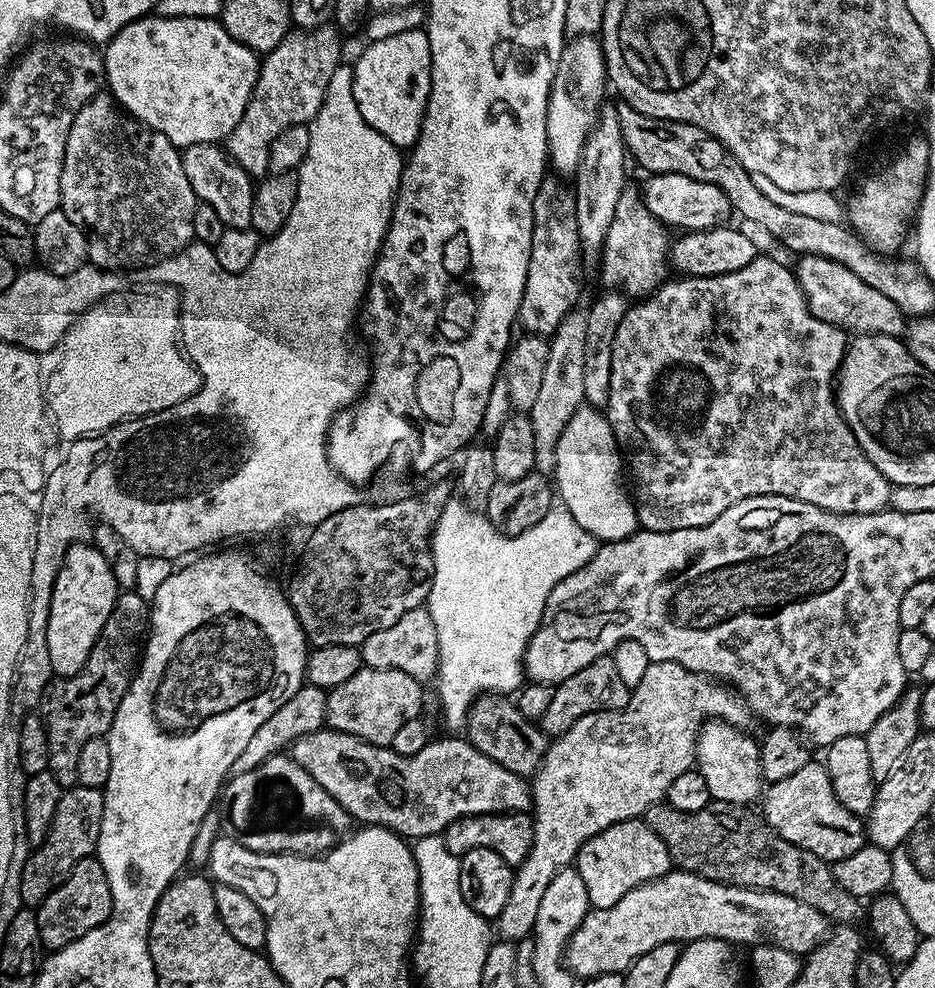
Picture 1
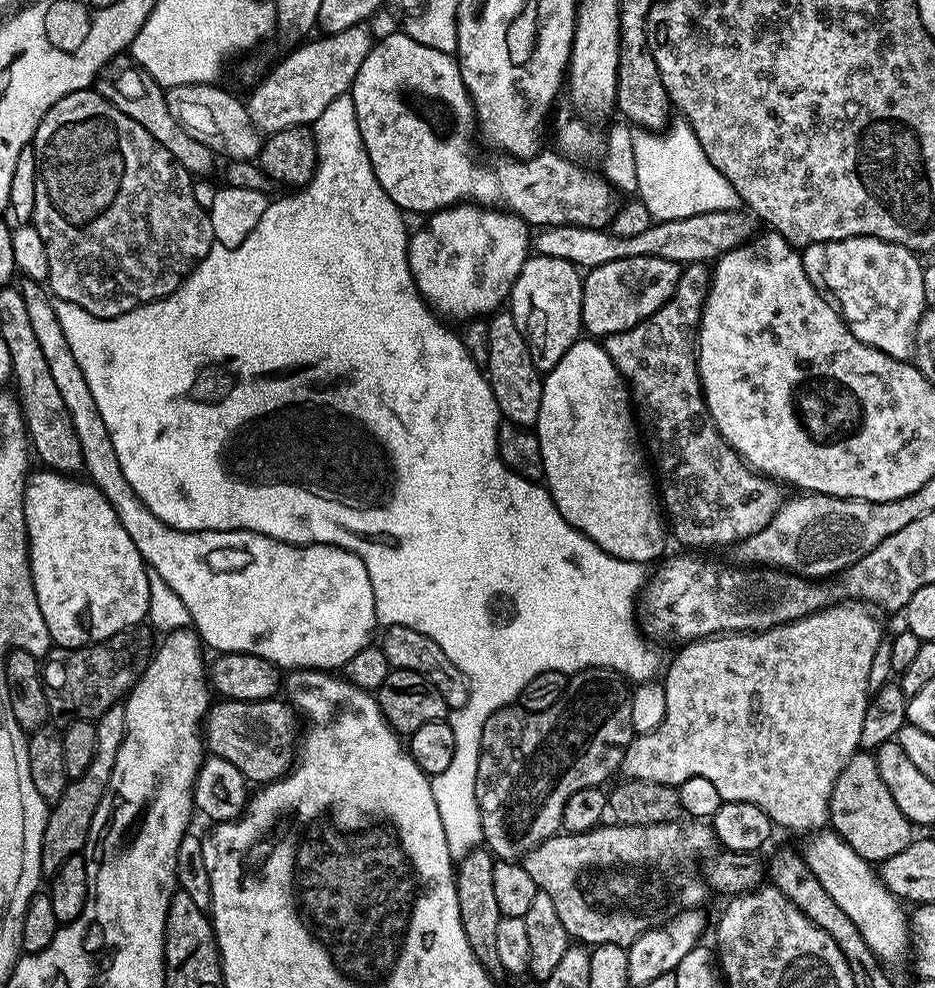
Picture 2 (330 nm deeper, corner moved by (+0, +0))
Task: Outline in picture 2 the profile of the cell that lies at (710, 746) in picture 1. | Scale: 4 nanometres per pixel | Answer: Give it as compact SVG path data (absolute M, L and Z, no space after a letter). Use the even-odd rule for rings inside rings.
M820 830L805 840L808 841L802 844L802 853L806 866L810 866L810 870L814 870L814 878L818 878L818 882L822 882L822 890L826 890L826 894L830 894L830 898L834 898L834 902L838 902L838 906L845 912L846 918L850 918L850 922L854 922L854 926L858 926L858 934L862 934L862 938L866 940L866 946L870 946L870 950L877 959L885 965L902 963L904 955L907 952L909 955L910 952L910 920L906 912L904 916L905 905L900 897L895 896L880 881L877 869L869 861L859 856L837 832Z

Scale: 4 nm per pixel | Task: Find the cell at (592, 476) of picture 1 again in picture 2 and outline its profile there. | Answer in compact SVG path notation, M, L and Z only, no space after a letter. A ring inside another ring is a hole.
M592 338L577 340L574 346L570 346L570 350L566 350L566 354L562 354L562 362L558 362L558 366L554 366L554 370L546 373L542 380L542 402L538 406L538 418L534 425L534 431L538 442L542 446L546 487L552 493L552 500L558 506L562 518L566 518L566 522L570 522L570 526L574 526L582 534L586 534L586 538L593 540L606 554L610 554L614 558L622 558L626 562L648 566L651 565L651 560L657 559L656 561L659 561L665 555L664 532L666 536L666 516L662 511L662 500L658 495L658 484L654 479L654 472L650 467L649 461L648 464L644 461L646 452L642 447L641 437L638 435L638 420L634 415L630 389L624 377L614 366L610 354L606 354L603 343L597 342Z

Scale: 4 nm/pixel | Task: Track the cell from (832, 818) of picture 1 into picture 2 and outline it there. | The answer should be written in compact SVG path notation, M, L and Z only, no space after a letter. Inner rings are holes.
M858 750L850 762L838 774L834 790L830 794L828 818L831 831L837 832L864 860L879 862L894 858L894 854L906 850L914 839L914 825L898 810L898 802L890 798L882 774L878 774L875 755L868 750Z

